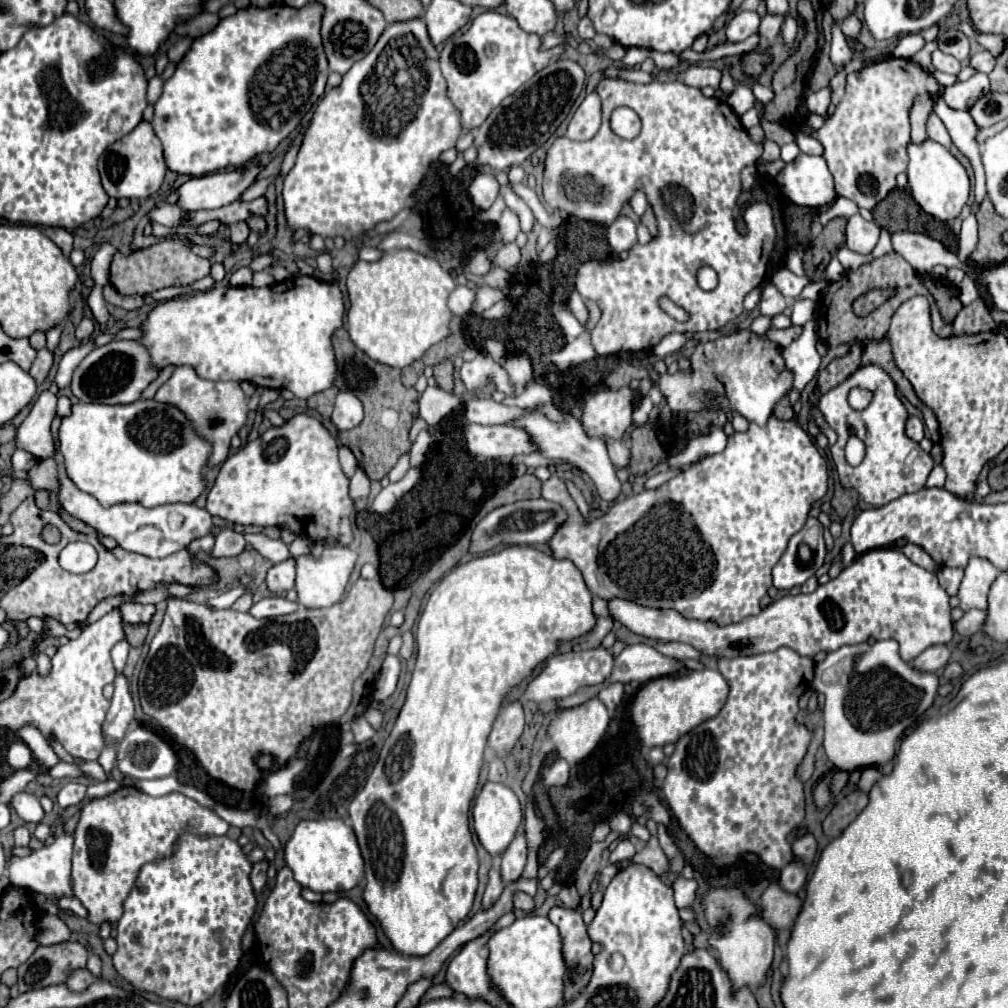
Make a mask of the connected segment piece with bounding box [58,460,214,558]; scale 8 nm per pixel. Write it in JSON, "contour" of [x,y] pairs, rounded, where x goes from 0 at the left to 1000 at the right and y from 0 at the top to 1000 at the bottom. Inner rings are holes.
{"contour":[[[60,456],[60,480],[62,484],[60,484],[58,496],[62,504],[73,514],[85,518],[99,532],[113,534],[117,542],[127,548],[143,550],[149,554],[163,554],[185,544],[190,536],[204,532],[212,522],[210,512],[202,504],[196,504],[194,500],[175,498],[175,500],[163,500],[163,502],[153,502],[153,504],[145,504],[141,500],[115,500],[109,504],[101,504],[93,492],[77,486],[75,480],[67,476],[67,472],[62,466],[62,456]]]}

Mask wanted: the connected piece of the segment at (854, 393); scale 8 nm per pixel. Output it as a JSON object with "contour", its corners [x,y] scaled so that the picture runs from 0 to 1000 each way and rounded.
{"contour":[[[849,384],[842,389],[841,399],[846,406],[856,407],[862,402],[865,394],[863,388]]]}

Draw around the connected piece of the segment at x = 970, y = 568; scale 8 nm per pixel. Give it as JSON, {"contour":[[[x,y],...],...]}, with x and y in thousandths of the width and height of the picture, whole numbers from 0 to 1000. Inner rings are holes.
{"contour":[[[964,554],[960,556],[960,562],[956,563],[956,575],[952,579],[950,585],[950,593],[952,593],[952,603],[964,605],[964,603],[972,603],[978,605],[980,603],[980,585],[982,579],[988,575],[990,571],[990,563],[976,554]]]}

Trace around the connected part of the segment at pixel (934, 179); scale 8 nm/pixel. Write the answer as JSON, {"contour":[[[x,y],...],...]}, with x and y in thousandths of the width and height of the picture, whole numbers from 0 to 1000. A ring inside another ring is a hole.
{"contour":[[[917,139],[913,143],[903,141],[901,155],[903,155],[903,163],[899,173],[907,198],[915,204],[915,208],[925,212],[933,220],[946,218],[954,210],[962,192],[962,179],[958,167],[952,163],[950,157],[946,157],[946,153],[940,147],[937,147],[927,139]]]}

